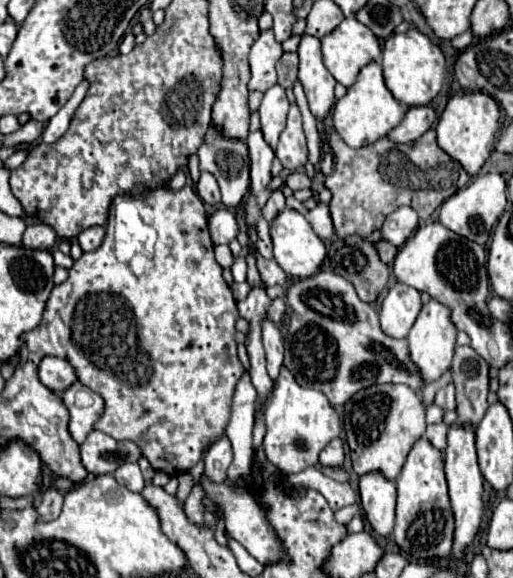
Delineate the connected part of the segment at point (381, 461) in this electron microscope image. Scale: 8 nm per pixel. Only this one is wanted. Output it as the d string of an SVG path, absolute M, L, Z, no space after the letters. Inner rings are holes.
M393 383L373 385L361 389L345 403L345 433L357 475L379 471L385 479L395 481L413 443L425 433L425 409L411 387Z

